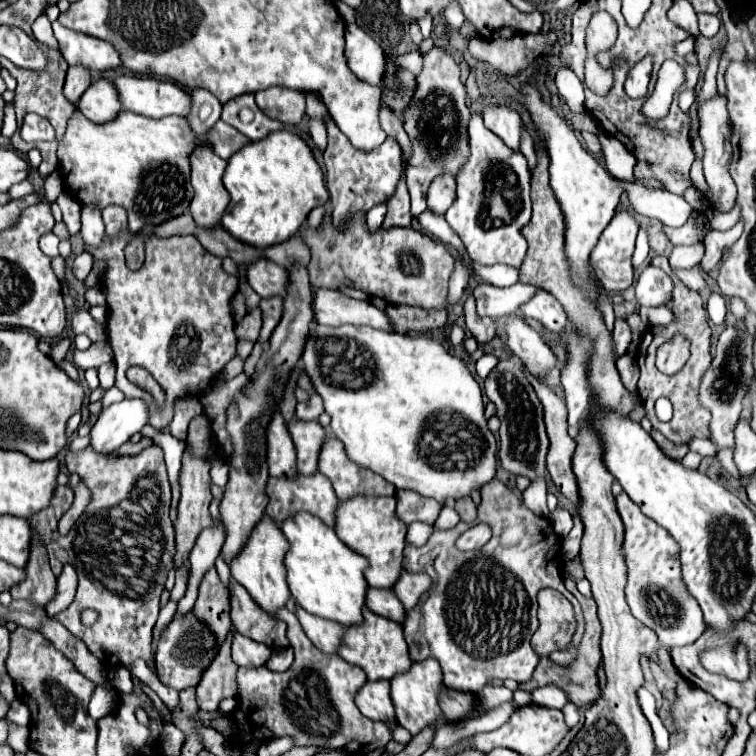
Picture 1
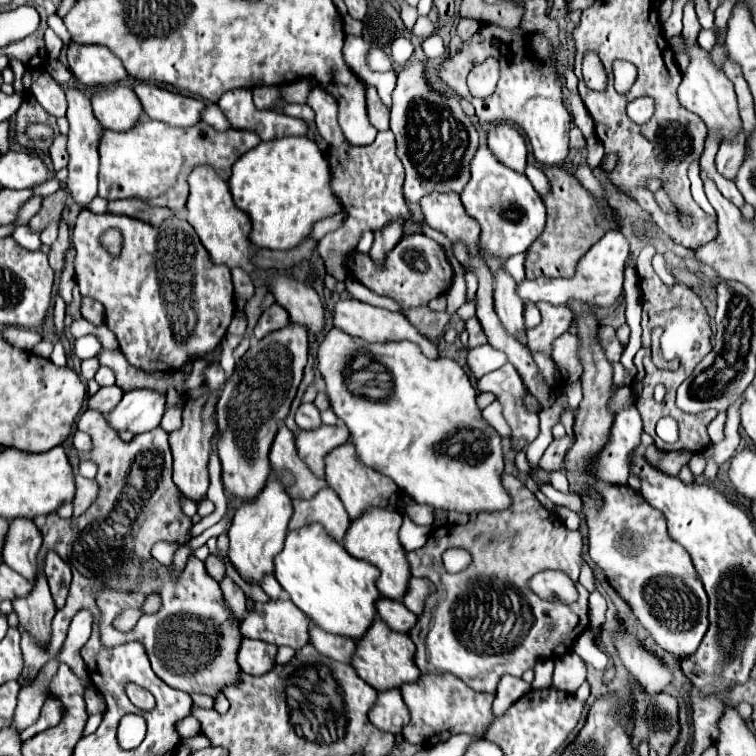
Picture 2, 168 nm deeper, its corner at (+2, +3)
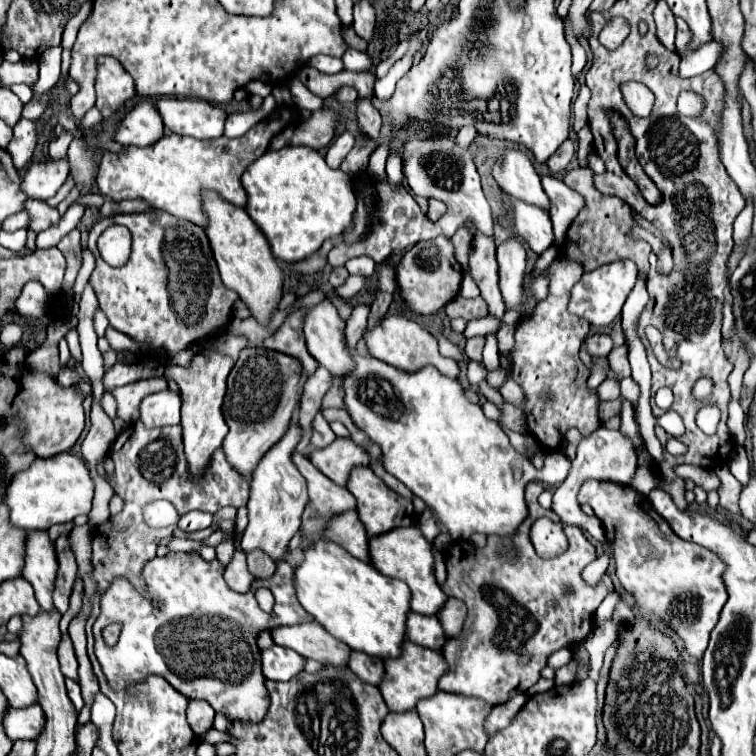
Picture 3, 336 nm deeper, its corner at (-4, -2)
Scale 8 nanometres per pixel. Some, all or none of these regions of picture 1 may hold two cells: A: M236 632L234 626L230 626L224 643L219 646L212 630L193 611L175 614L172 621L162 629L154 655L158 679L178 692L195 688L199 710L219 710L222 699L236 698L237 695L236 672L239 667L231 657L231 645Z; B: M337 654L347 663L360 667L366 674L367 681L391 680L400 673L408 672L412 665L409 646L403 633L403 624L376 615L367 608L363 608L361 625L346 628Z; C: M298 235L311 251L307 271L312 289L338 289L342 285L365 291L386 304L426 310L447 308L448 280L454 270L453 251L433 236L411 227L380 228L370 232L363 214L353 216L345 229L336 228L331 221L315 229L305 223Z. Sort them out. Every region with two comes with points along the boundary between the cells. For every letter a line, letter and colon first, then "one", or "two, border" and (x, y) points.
A: two, border (219, 646), (207, 667), (195, 688)
B: one
C: one

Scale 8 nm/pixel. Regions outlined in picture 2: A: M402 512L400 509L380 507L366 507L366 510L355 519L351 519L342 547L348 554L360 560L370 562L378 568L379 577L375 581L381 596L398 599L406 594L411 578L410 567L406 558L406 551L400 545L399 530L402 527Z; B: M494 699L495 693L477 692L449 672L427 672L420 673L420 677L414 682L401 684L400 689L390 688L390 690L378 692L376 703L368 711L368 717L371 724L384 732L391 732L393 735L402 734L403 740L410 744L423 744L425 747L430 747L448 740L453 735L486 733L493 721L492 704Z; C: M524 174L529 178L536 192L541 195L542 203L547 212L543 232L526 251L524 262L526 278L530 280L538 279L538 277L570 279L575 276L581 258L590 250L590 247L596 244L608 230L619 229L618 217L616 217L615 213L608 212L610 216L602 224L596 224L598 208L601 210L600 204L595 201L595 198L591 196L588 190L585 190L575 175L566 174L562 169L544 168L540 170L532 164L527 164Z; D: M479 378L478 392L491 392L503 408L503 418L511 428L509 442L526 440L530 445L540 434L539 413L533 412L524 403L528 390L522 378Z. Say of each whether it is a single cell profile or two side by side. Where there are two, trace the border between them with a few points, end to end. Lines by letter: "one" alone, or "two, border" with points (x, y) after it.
A: one
B: two, border (399, 689), (409, 716), (409, 720), (402, 728), (401, 733)
C: two, border (543, 170), (548, 182), (548, 191), (541, 195)
D: one

